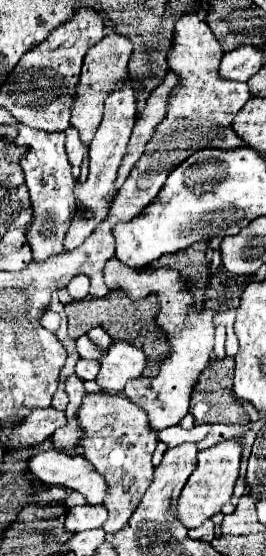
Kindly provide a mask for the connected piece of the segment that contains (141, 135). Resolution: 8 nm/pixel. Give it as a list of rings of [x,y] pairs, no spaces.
[[[168,72],[164,82],[152,92],[152,96],[146,102],[144,112],[140,114],[140,118],[136,120],[134,132],[130,136],[128,142],[128,152],[118,168],[118,180],[116,180],[116,188],[120,188],[124,184],[124,180],[128,178],[128,172],[132,170],[132,166],[136,164],[136,160],[142,156],[144,146],[148,144],[148,140],[152,138],[154,128],[164,120],[166,116],[166,108],[168,108],[168,100],[170,100],[170,92],[178,86],[180,78],[174,72]]]

